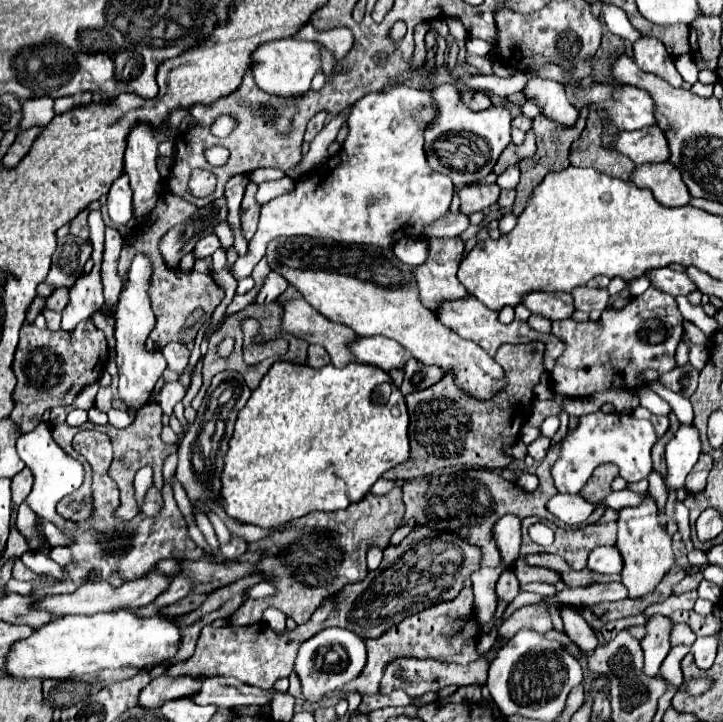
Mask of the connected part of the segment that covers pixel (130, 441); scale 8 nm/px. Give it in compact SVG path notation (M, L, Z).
M146 404L134 418L134 422L122 430L106 424L106 426L96 426L92 422L86 422L82 424L80 428L98 428L102 430L104 434L108 434L112 438L112 444L114 444L114 464L110 466L110 478L118 484L120 488L120 506L114 510L114 518L118 520L132 520L136 514L138 514L138 508L136 508L136 500L134 500L134 486L132 486L132 480L134 480L134 474L144 468L144 466L152 466L153 470L153 483L158 490L162 490L162 484L164 484L164 478L162 478L162 464L164 460L174 454L178 450L178 446L168 446L160 440L160 430L162 430L162 408L158 404Z

